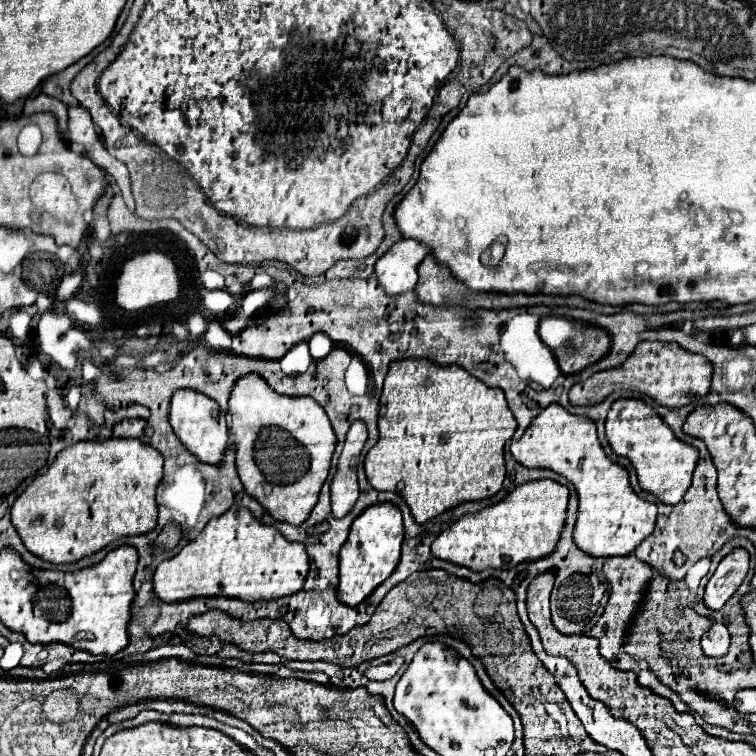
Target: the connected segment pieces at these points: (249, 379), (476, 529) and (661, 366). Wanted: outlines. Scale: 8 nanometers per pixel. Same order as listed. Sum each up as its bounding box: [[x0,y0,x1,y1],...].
[[228,372,336,526],[432,480,568,570],[570,342,712,408]]

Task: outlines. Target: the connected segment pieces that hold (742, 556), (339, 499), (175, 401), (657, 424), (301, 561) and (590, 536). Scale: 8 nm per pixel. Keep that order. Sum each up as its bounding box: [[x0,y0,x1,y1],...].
[[704,548,748,610],[330,420,368,518],[170,388,228,464],[604,398,698,504],[154,506,308,602],[510,404,656,556]]

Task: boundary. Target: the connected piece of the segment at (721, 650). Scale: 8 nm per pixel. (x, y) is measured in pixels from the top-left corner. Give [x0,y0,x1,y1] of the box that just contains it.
[702,624,730,656]

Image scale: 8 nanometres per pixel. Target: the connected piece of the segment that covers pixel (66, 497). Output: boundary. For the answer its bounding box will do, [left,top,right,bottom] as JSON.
[12,438,164,564]

